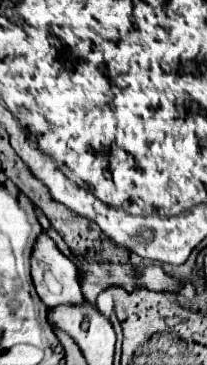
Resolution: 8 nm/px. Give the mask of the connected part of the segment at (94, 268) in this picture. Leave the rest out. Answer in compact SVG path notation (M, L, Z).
M78 257L78 263L80 263L80 271L78 271L80 287L82 287L84 297L90 299L90 301L96 301L98 293L102 293L102 291L108 289L108 287L124 287L128 293L132 293L132 291L136 291L136 289L148 289L148 291L156 291L156 293L174 293L174 295L178 295L178 293L180 293L180 287L184 285L182 279L170 277L170 275L164 273L164 269L158 267L158 265L146 265L144 269L138 269L138 267L130 265L130 263L86 261L84 257Z

